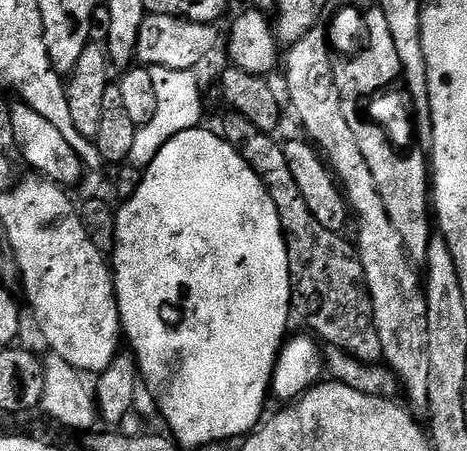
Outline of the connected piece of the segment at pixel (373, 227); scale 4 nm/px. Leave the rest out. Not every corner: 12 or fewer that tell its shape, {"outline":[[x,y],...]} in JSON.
{"outline":[[319,30],[284,52],[290,104],[358,220],[382,359],[428,413],[428,306],[344,118]]}

